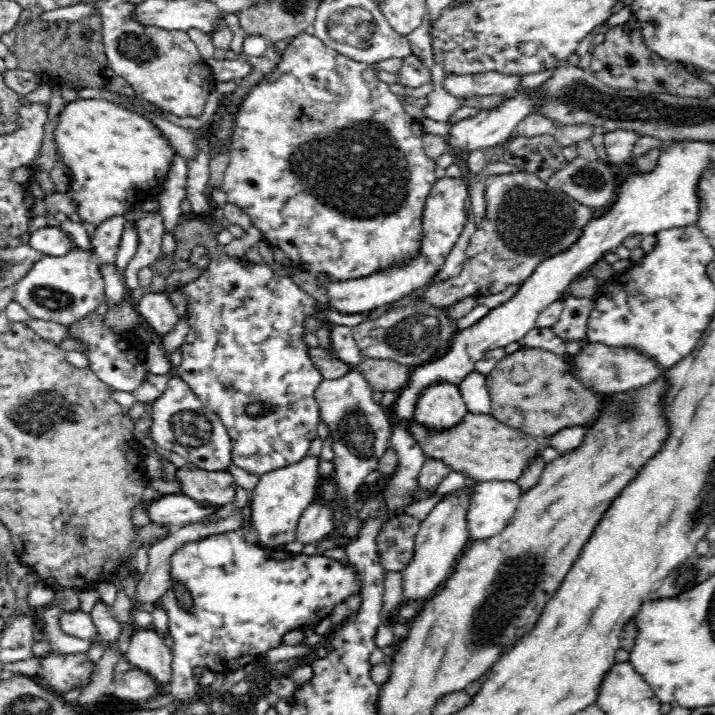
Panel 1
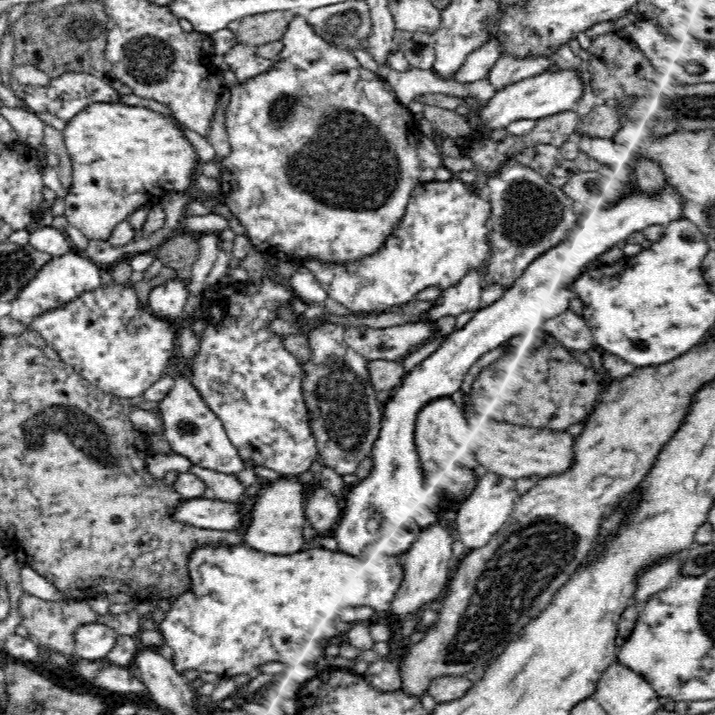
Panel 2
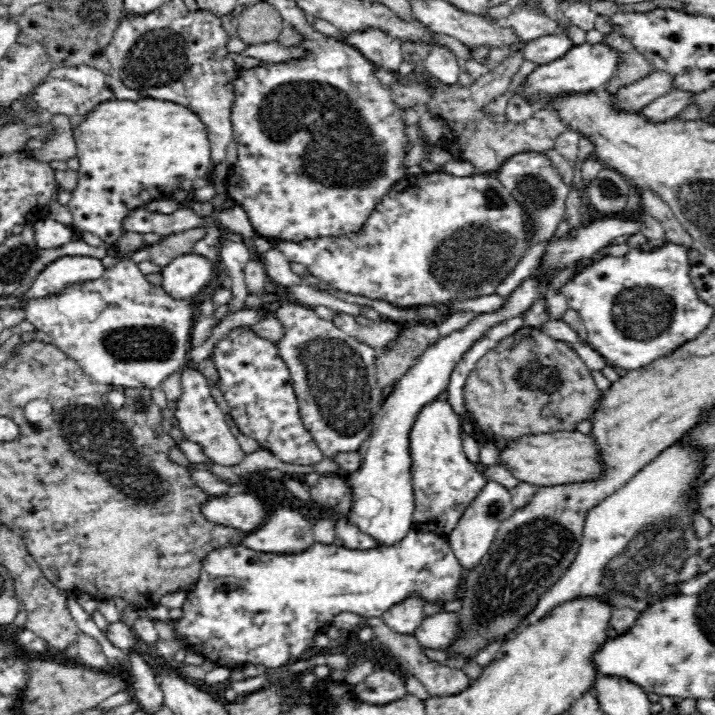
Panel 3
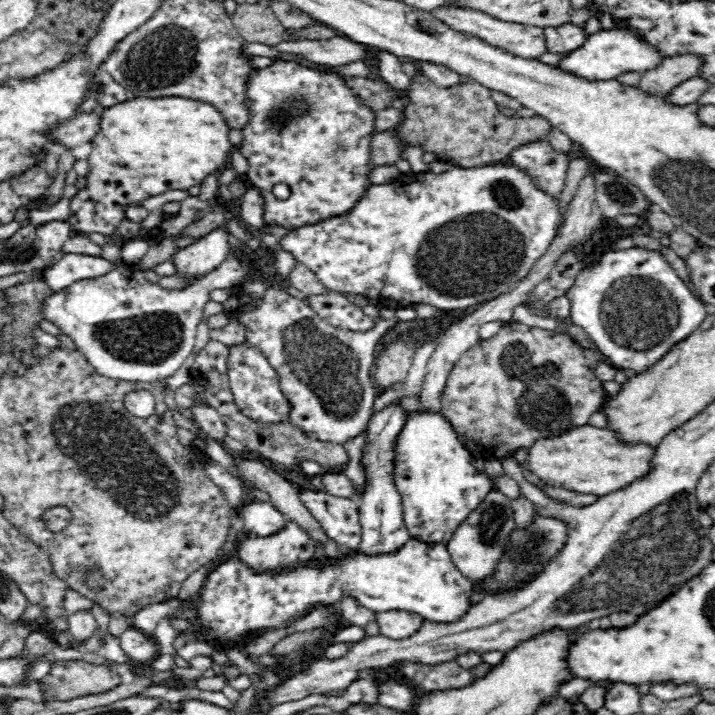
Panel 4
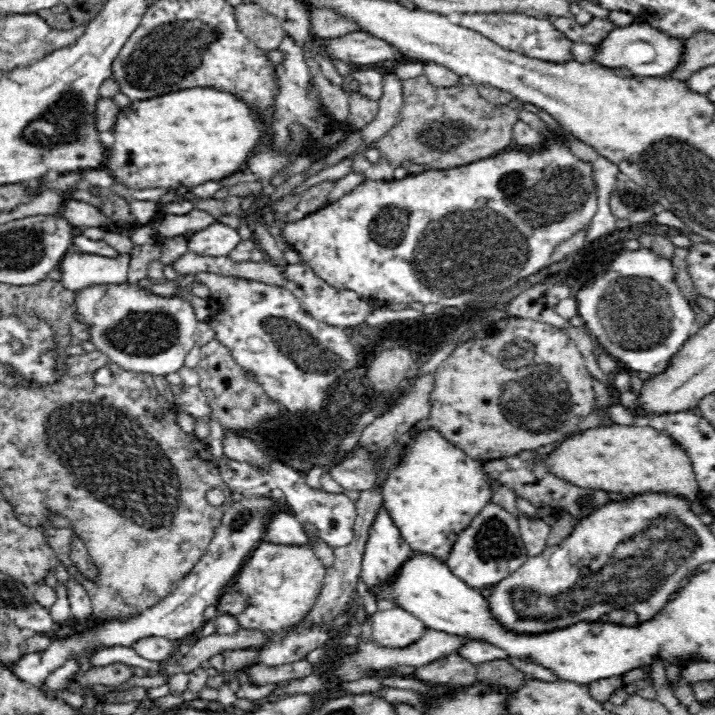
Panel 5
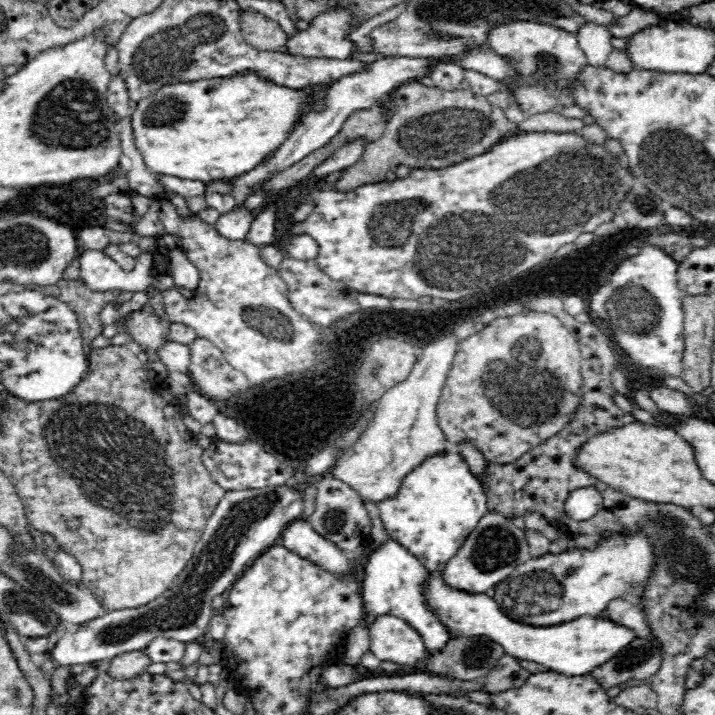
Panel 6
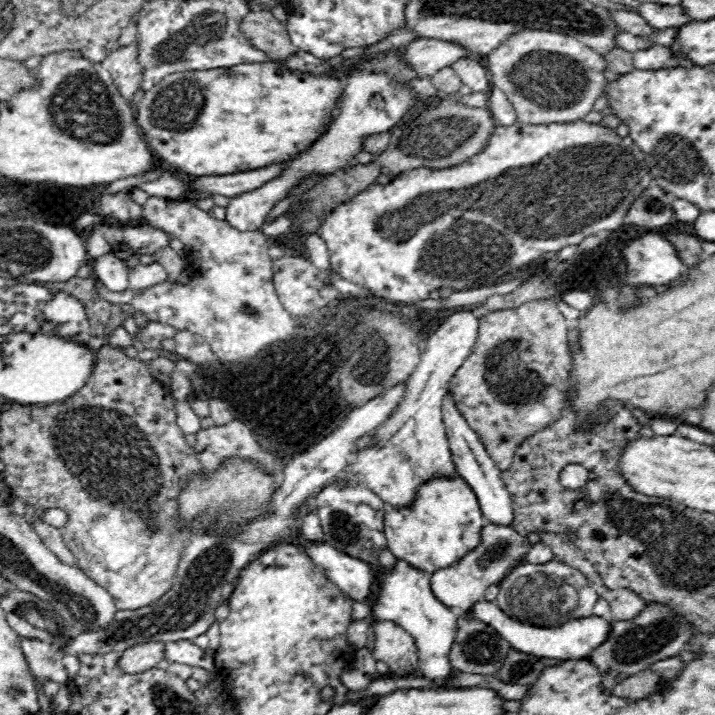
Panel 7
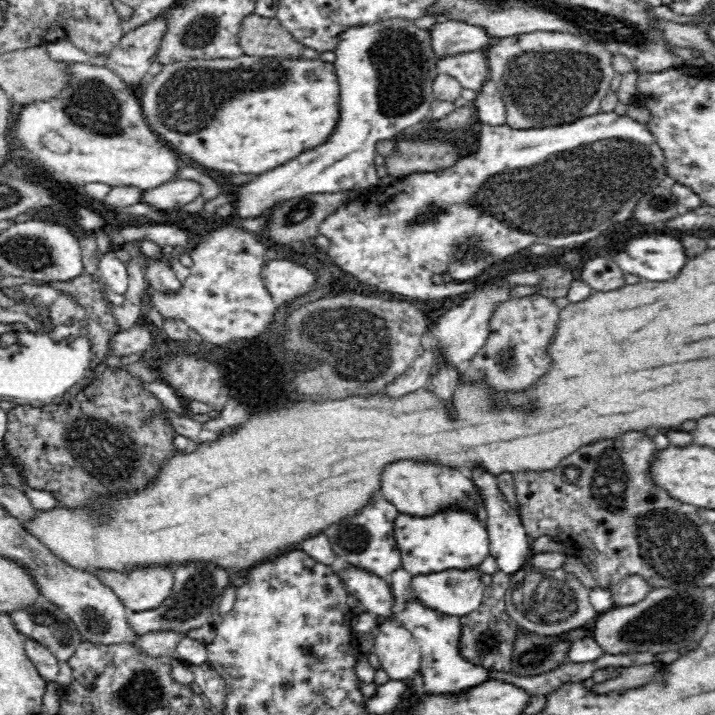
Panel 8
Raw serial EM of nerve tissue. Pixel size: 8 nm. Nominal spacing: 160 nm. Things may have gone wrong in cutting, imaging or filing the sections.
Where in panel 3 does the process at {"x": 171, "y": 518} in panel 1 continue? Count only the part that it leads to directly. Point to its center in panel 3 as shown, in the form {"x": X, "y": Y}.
{"x": 242, "y": 512}

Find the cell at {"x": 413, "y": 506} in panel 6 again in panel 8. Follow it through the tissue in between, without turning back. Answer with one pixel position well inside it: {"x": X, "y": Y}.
{"x": 457, "y": 538}

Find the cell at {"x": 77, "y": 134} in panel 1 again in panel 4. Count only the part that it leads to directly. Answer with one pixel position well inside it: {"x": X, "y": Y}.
{"x": 148, "y": 146}

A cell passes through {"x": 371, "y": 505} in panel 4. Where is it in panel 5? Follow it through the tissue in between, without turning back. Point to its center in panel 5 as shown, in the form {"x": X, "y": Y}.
{"x": 386, "y": 552}

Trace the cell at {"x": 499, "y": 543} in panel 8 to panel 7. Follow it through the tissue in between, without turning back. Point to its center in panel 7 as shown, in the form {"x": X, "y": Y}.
{"x": 472, "y": 462}

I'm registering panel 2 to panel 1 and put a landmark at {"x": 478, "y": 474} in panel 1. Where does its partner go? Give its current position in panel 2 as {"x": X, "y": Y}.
{"x": 480, "y": 470}

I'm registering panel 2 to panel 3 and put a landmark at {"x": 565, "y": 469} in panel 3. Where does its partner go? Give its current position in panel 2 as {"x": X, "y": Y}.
{"x": 567, "y": 465}

